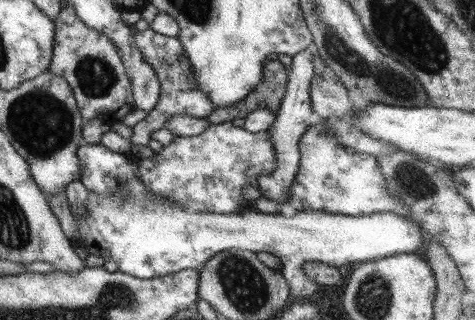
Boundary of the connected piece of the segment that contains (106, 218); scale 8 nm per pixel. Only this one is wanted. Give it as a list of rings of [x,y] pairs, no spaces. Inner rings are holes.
[[[89,193],[88,201],[86,204],[86,217],[75,217],[77,223],[78,232],[80,239],[73,238],[72,241],[75,244],[76,248],[79,249],[83,254],[86,255],[95,255],[95,257],[101,257],[104,262],[113,260],[119,267],[118,271],[123,273],[137,276],[141,279],[151,279],[156,278],[157,276],[169,275],[170,273],[177,273],[179,271],[185,271],[189,269],[200,270],[204,267],[205,263],[208,263],[213,256],[217,253],[223,251],[230,251],[232,248],[237,250],[248,250],[255,253],[270,254],[274,257],[277,257],[282,264],[282,274],[286,279],[288,286],[290,287],[291,300],[302,300],[305,298],[311,298],[321,293],[321,287],[314,281],[311,281],[303,272],[303,265],[308,262],[321,262],[325,263],[331,267],[341,268],[344,265],[350,263],[359,263],[359,262],[369,262],[371,259],[381,259],[387,258],[396,254],[401,253],[422,253],[423,247],[425,244],[426,236],[422,232],[422,229],[417,226],[411,220],[406,220],[397,215],[395,212],[381,212],[373,215],[365,215],[363,217],[349,217],[349,215],[333,215],[332,213],[327,213],[325,211],[301,211],[297,210],[295,216],[293,217],[283,217],[280,214],[271,214],[271,213],[260,213],[259,210],[256,211],[247,211],[247,213],[235,213],[235,214],[209,214],[208,212],[193,212],[183,209],[181,206],[165,206],[165,204],[159,204],[157,202],[143,202],[137,204],[137,202],[121,202],[117,198],[105,198],[105,196],[99,195],[99,193]]]

